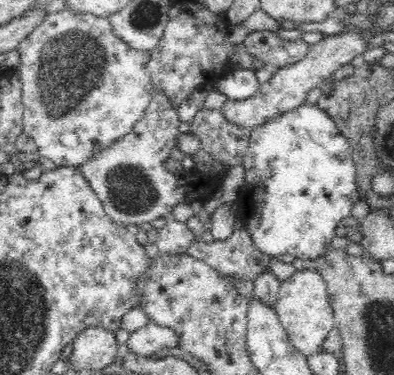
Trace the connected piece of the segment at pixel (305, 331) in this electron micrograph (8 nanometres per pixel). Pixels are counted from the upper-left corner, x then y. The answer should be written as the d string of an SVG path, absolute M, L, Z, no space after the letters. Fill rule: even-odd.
M315 268L297 270L290 278L280 281L275 311L279 321L284 325L284 329L286 329L286 333L288 333L289 341L306 355L311 355L322 350L322 343L326 340L329 332L333 328L336 328L334 309L331 307L326 281Z

